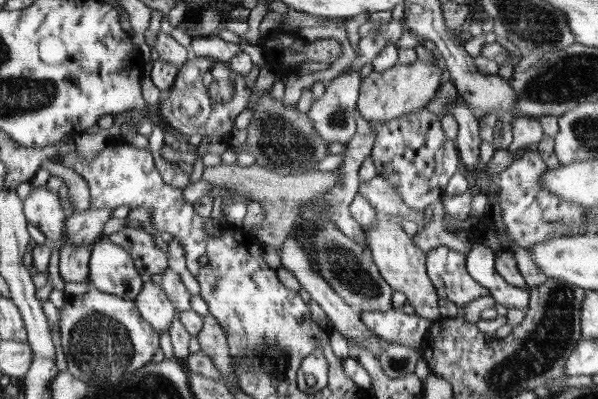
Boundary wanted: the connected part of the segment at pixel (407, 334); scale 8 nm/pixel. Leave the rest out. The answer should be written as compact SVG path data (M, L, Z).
M399 308L390 311L362 311L359 317L378 338L413 348L421 345L432 326L429 319L405 313Z

